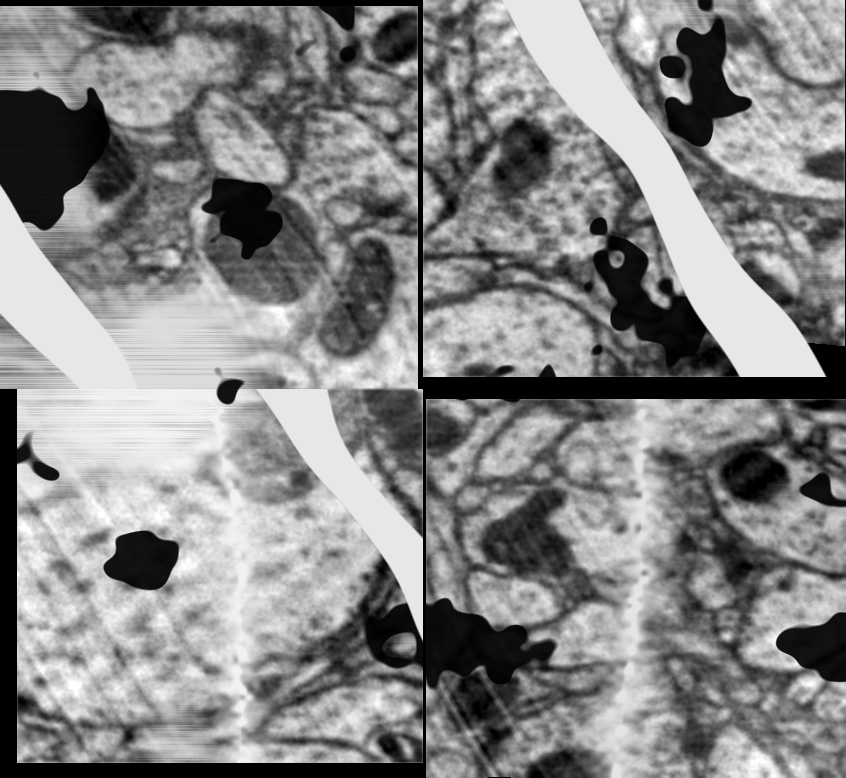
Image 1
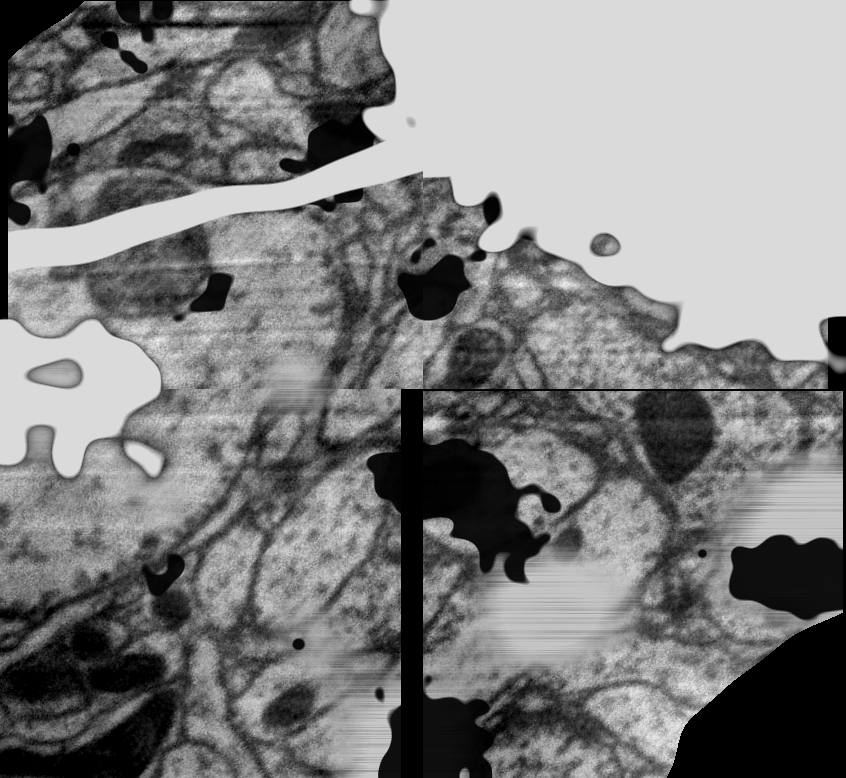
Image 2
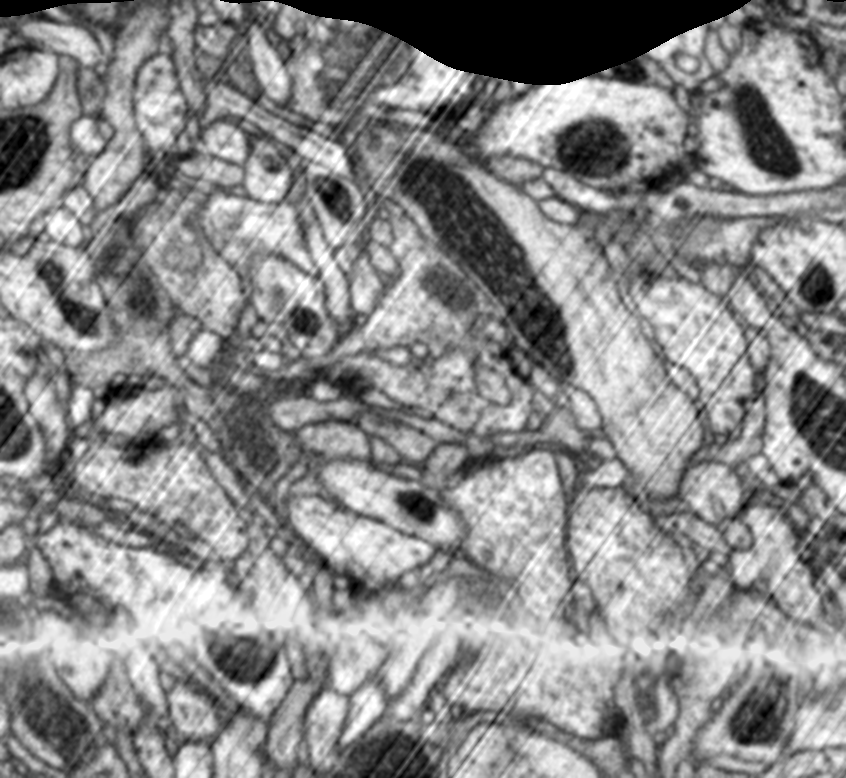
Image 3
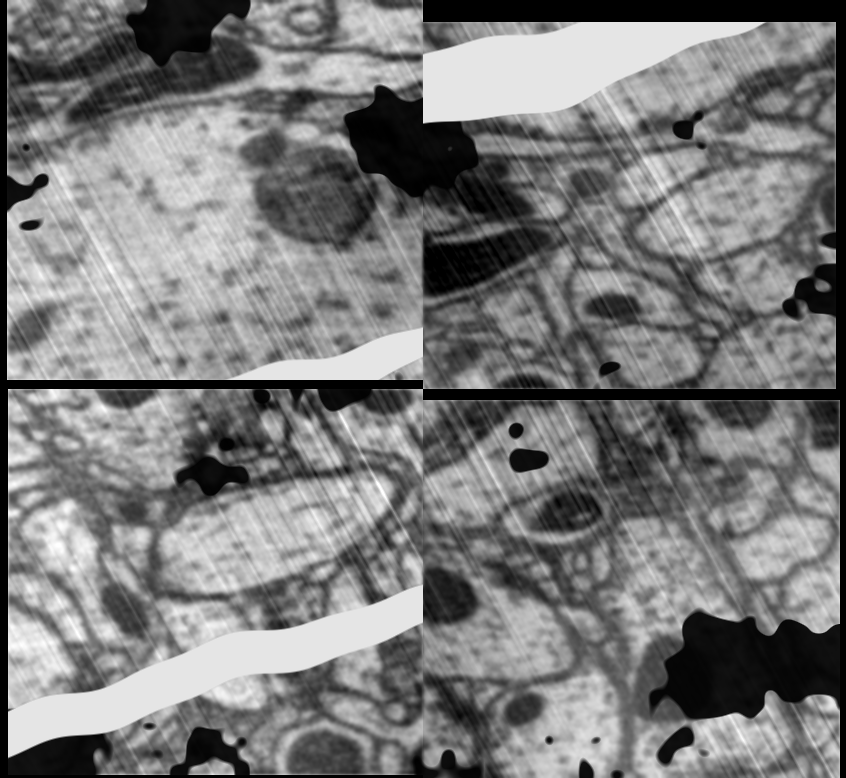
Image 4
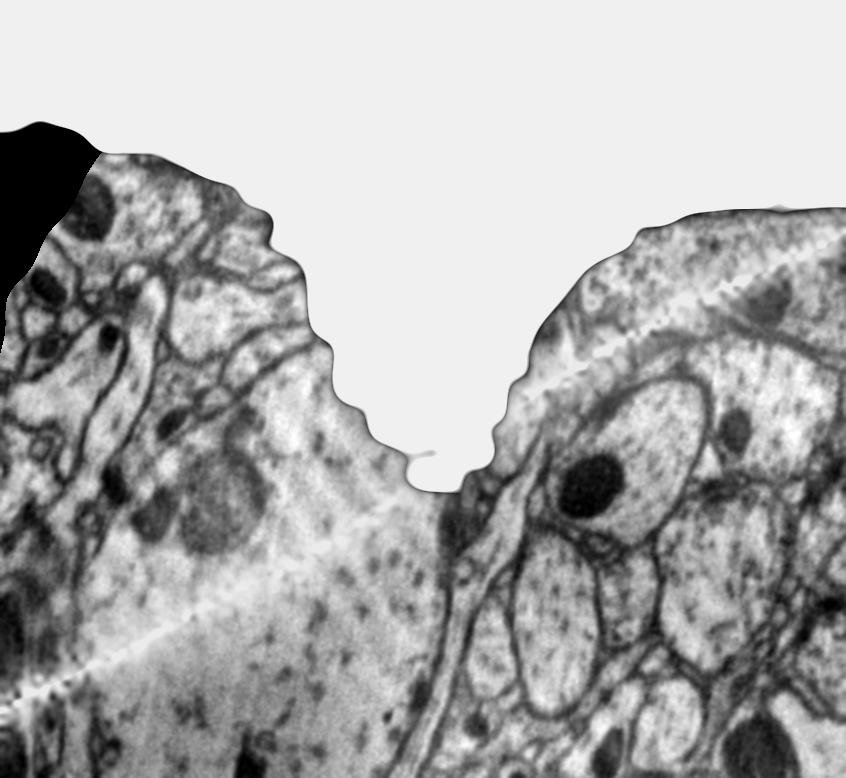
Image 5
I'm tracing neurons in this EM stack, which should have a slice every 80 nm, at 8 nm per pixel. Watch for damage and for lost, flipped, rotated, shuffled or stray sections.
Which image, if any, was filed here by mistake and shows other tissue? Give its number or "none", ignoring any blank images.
3

